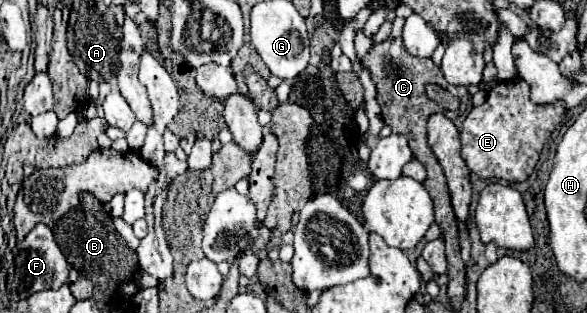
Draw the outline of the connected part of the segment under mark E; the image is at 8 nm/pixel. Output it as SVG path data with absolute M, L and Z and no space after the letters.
M512 79L498 83L484 105L474 107L462 125L462 159L468 169L482 179L504 179L508 183L520 183L534 171L540 151L556 125L564 119L564 105L534 105L530 101L530 89L524 81Z

